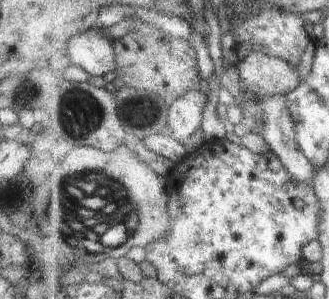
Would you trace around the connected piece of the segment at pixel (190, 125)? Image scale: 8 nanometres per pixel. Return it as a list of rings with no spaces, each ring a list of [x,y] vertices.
[[[199,89],[189,91],[183,95],[167,115],[167,126],[171,137],[177,138],[180,142],[187,141],[193,137],[203,123],[203,109],[207,107],[209,95]]]

